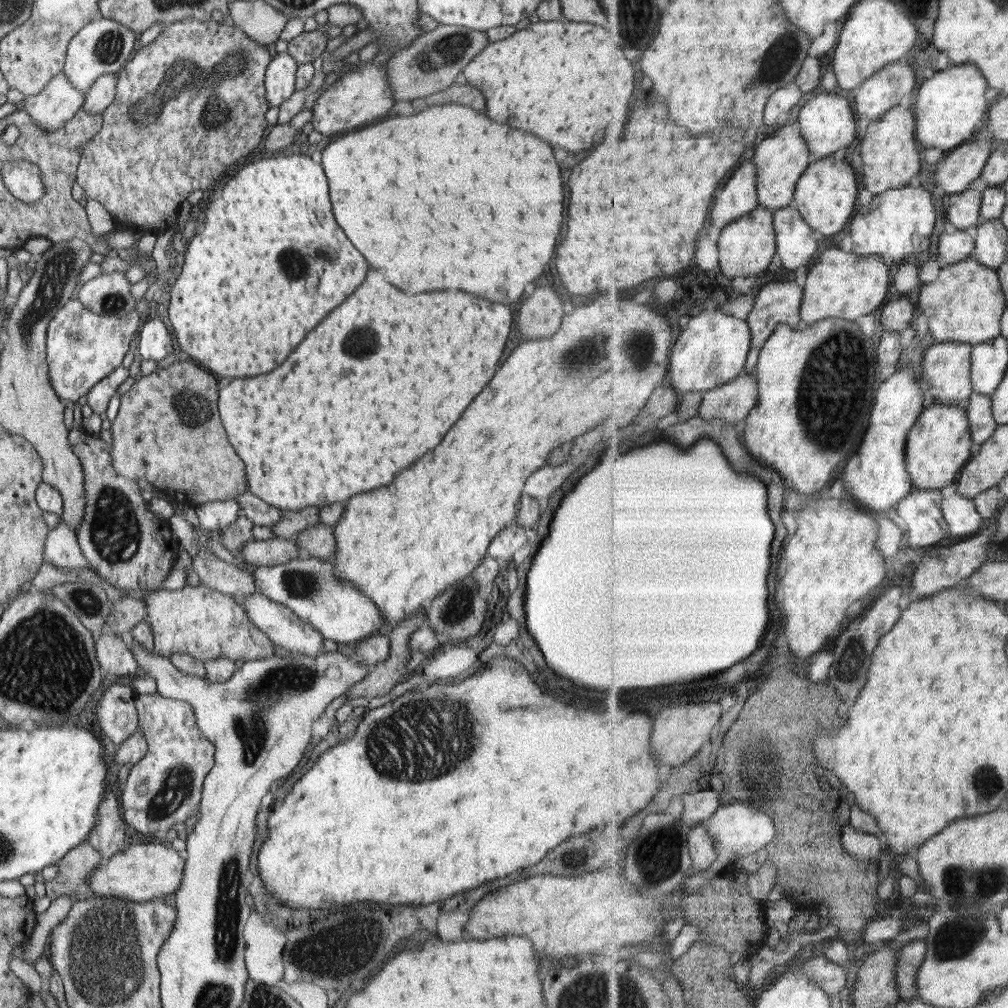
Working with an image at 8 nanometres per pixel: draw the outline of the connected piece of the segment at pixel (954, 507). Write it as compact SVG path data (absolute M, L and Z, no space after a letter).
M949 490L943 508L953 535L974 534L986 528L986 517L980 513L975 498L968 498L958 491Z

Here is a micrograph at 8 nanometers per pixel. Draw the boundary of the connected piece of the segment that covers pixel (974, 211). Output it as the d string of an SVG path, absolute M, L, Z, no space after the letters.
M970 189L960 193L957 202L948 210L948 220L962 230L980 226L984 221L984 199L985 191L982 190Z

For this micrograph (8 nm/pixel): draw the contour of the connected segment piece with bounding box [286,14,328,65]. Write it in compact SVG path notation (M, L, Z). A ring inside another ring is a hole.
M326 14L316 16L318 29L314 32L305 32L296 36L294 40L287 44L287 53L296 60L298 65L314 61L322 56L322 52L328 44L328 34L326 33Z

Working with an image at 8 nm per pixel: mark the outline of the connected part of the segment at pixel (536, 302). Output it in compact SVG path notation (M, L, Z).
M536 288L518 308L518 330L524 336L552 336L562 322L562 300L552 288Z

